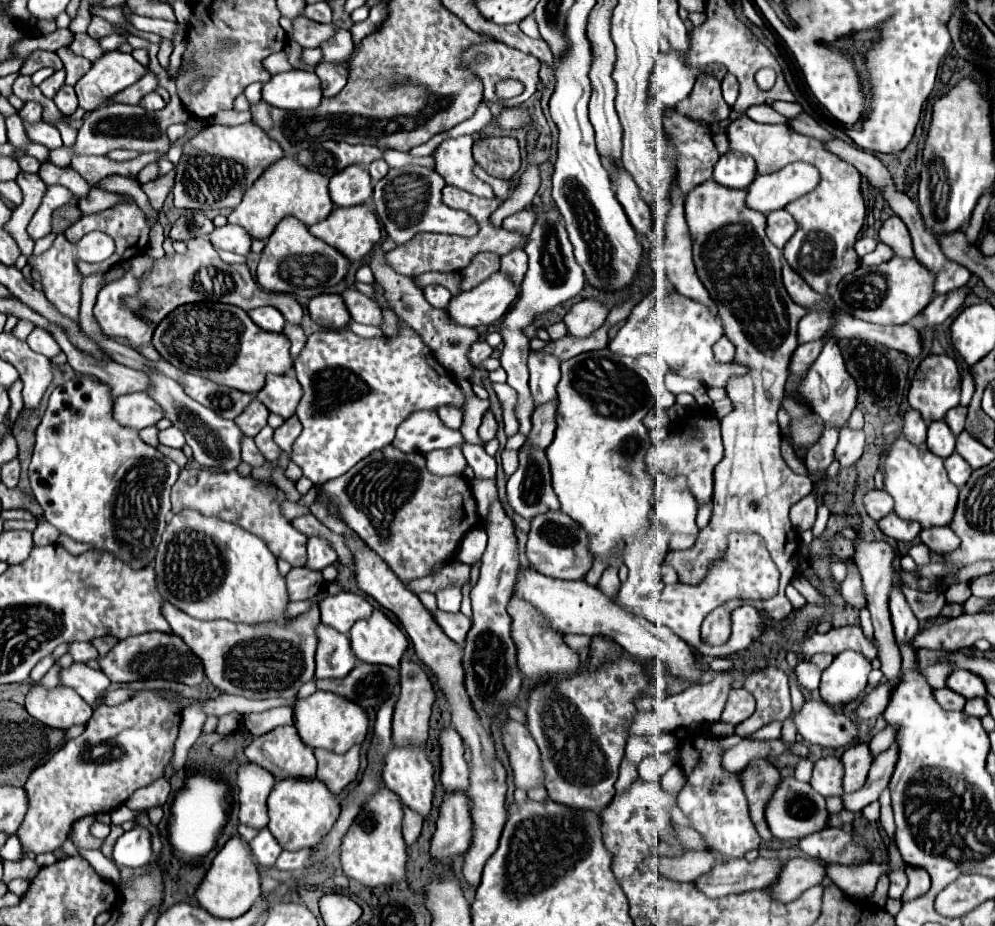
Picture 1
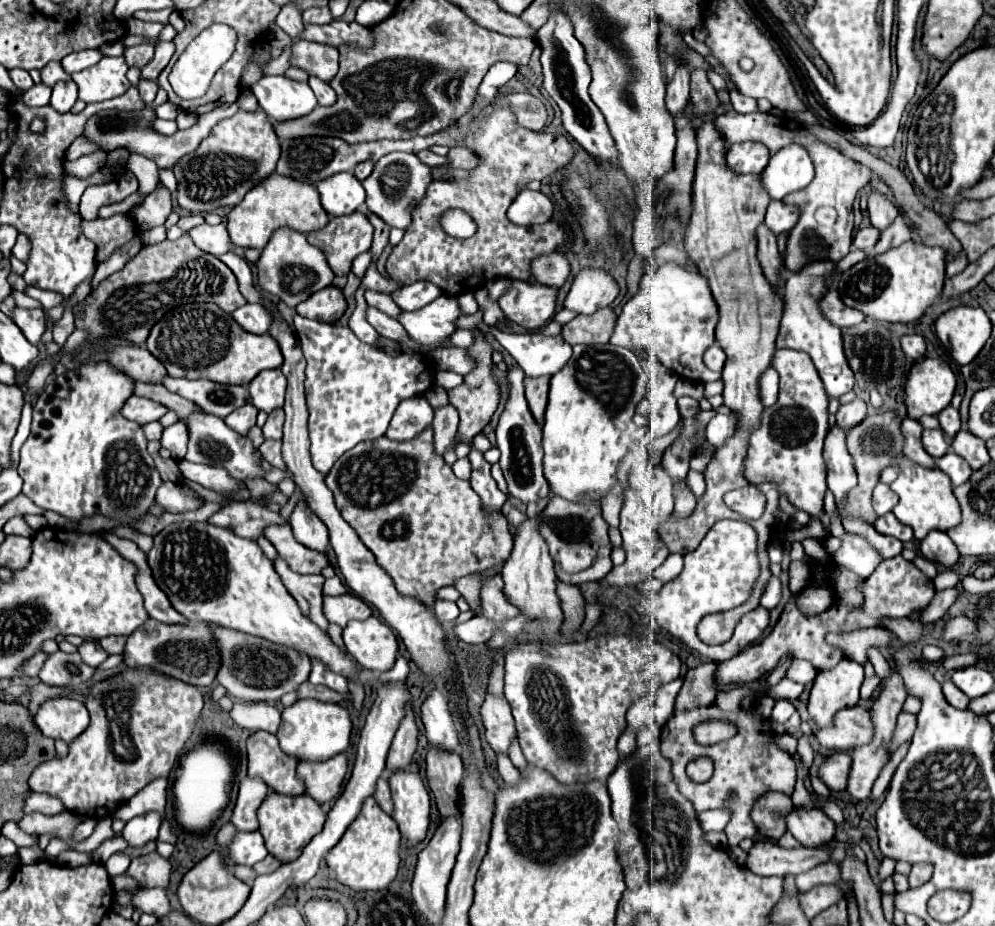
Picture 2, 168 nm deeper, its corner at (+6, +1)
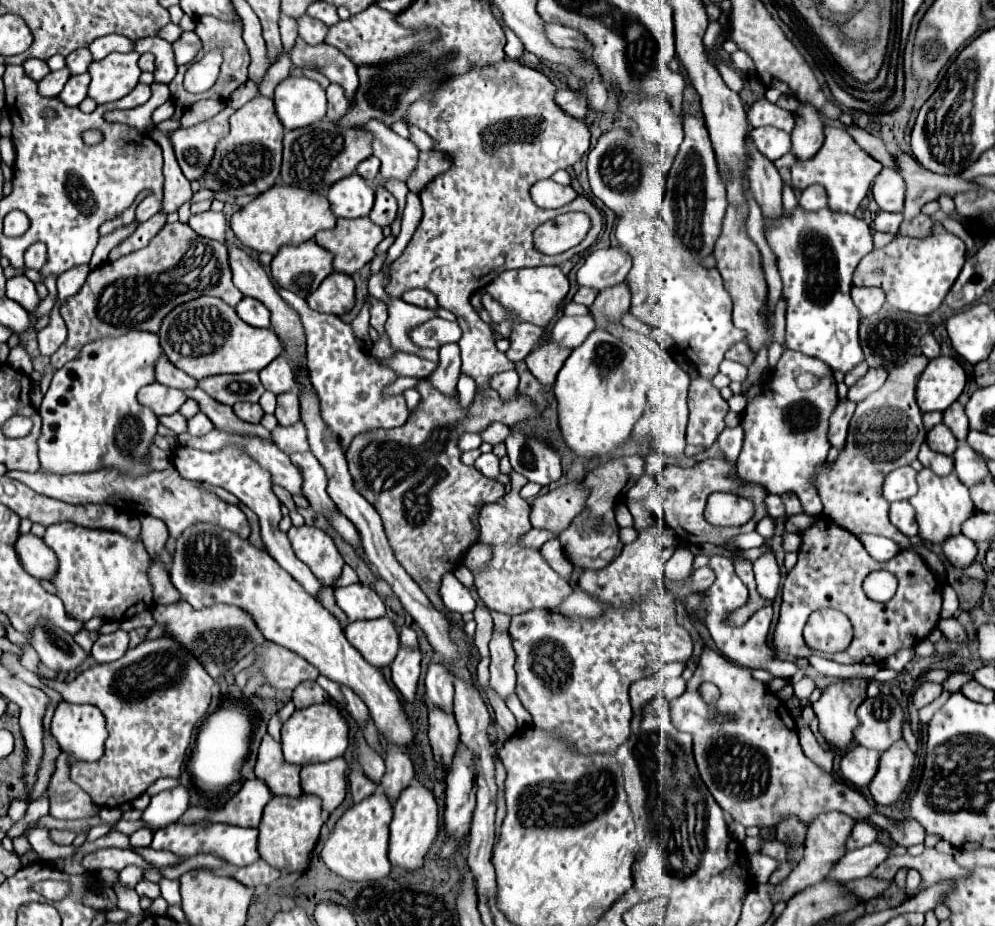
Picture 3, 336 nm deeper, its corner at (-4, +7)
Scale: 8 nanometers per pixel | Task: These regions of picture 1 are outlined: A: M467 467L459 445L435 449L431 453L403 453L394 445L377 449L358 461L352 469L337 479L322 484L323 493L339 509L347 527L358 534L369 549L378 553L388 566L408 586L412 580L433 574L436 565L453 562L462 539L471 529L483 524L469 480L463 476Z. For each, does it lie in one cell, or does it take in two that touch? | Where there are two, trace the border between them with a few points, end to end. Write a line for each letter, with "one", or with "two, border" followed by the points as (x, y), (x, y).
A: two, border (425, 456), (426, 467), (433, 473), (462, 476)

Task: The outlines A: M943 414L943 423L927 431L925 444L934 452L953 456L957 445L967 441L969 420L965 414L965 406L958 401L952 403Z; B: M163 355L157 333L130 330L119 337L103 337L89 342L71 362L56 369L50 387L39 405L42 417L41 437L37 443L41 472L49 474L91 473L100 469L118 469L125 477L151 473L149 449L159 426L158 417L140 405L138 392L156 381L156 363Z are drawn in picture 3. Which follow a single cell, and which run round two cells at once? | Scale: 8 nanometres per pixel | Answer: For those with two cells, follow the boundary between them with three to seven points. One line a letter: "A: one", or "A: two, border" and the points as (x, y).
A: two, border (942, 423), (949, 429), (958, 443)
B: one

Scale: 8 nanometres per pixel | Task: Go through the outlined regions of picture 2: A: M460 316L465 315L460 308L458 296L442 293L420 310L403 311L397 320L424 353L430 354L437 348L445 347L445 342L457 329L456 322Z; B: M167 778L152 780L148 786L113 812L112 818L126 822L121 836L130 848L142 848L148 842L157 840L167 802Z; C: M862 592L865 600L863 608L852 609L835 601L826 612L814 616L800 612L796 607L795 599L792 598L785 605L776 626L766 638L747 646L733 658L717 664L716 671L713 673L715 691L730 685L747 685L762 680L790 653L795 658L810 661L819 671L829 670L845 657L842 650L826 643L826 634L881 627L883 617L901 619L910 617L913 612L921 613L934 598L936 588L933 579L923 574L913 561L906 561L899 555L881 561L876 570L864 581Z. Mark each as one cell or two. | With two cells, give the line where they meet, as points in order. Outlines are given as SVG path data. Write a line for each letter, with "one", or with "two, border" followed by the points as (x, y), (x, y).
A: one
B: two, border (162, 814), (158, 811), (149, 810), (141, 815), (131, 817), (126, 822)
C: one

